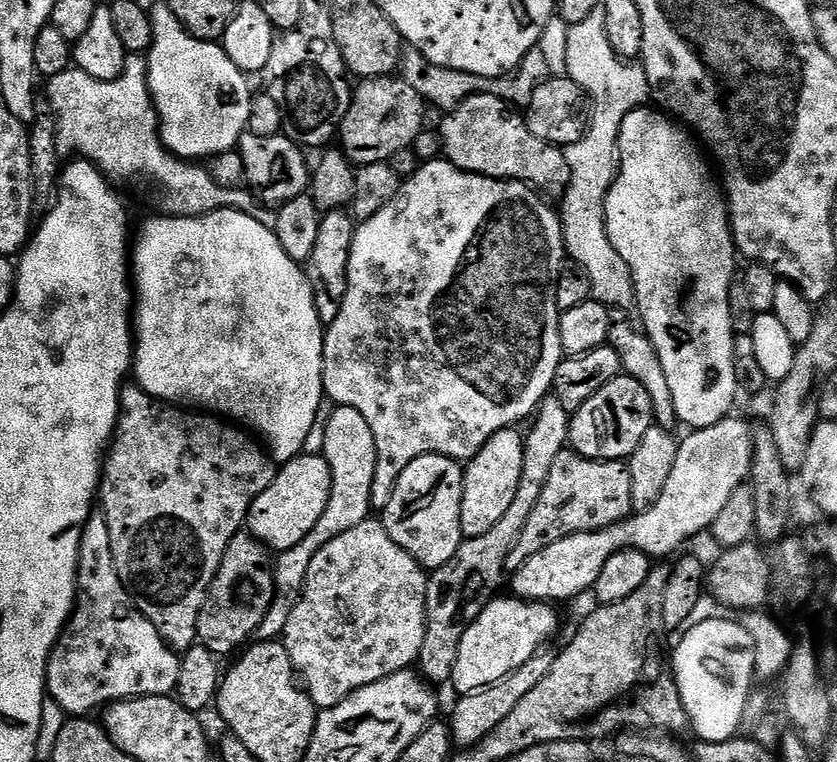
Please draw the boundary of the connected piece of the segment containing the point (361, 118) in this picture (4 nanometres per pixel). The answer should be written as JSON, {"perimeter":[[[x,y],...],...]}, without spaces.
{"perimeter":[[[390,75],[361,79],[355,85],[352,101],[338,125],[339,147],[353,166],[391,161],[398,150],[412,147],[414,138],[425,131],[424,111],[426,105],[418,90],[403,78]]]}

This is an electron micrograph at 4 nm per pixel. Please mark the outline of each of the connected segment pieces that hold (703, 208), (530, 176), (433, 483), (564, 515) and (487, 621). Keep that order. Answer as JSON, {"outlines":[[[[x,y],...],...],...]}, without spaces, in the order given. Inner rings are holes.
{"outlines":[[[[641,106],[628,112],[620,127],[619,146],[616,180],[608,191],[604,207],[606,230],[614,250],[618,250],[632,275],[643,331],[662,362],[672,399],[700,404],[700,416],[704,420],[700,420],[696,412],[688,416],[692,426],[696,426],[721,415],[716,400],[732,400],[738,396],[732,357],[734,333],[730,322],[730,286],[734,283],[732,275],[736,272],[738,253],[732,242],[726,197],[701,145],[663,111]]],[[[475,96],[462,102],[443,117],[444,125],[438,128],[443,155],[455,168],[473,172],[479,176],[489,176],[495,180],[518,180],[533,189],[552,188],[566,176],[564,148],[547,144],[542,138],[534,138],[519,111],[508,108],[509,101],[500,96]]],[[[419,456],[414,458],[402,470],[396,480],[394,490],[382,510],[382,523],[386,534],[395,544],[417,561],[425,570],[435,570],[446,566],[454,554],[458,554],[458,546],[465,540],[460,530],[460,510],[462,506],[462,486],[464,485],[464,470],[459,460],[452,460],[449,456]]],[[[565,450],[554,458],[554,466],[550,466],[550,478],[546,478],[546,486],[542,486],[542,495],[534,505],[530,518],[526,518],[526,526],[522,526],[518,542],[514,542],[514,550],[510,550],[508,568],[520,568],[526,558],[538,554],[538,550],[546,550],[546,546],[550,546],[550,542],[558,542],[558,538],[597,532],[622,522],[633,512],[627,463],[591,460]]],[[[494,598],[484,607],[482,614],[462,634],[462,642],[458,646],[458,660],[454,662],[454,670],[450,681],[451,687],[457,688],[460,696],[468,696],[471,692],[480,692],[483,688],[489,688],[517,672],[530,658],[541,651],[543,644],[554,632],[553,605],[548,602],[533,602],[519,598],[507,598],[500,600]]]]}

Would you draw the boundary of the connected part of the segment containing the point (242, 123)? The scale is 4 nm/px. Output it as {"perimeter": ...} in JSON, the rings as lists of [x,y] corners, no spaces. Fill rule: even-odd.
{"perimeter":[[[162,2],[153,3],[152,46],[146,53],[148,62],[148,88],[156,109],[160,143],[174,156],[189,162],[200,162],[205,158],[231,152],[239,145],[240,137],[248,127],[254,92],[248,89],[249,77],[230,62],[219,43],[194,38],[180,25],[178,18]]]}

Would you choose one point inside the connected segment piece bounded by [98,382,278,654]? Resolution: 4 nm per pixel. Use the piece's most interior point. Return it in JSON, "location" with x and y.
{"location":[175,489]}

